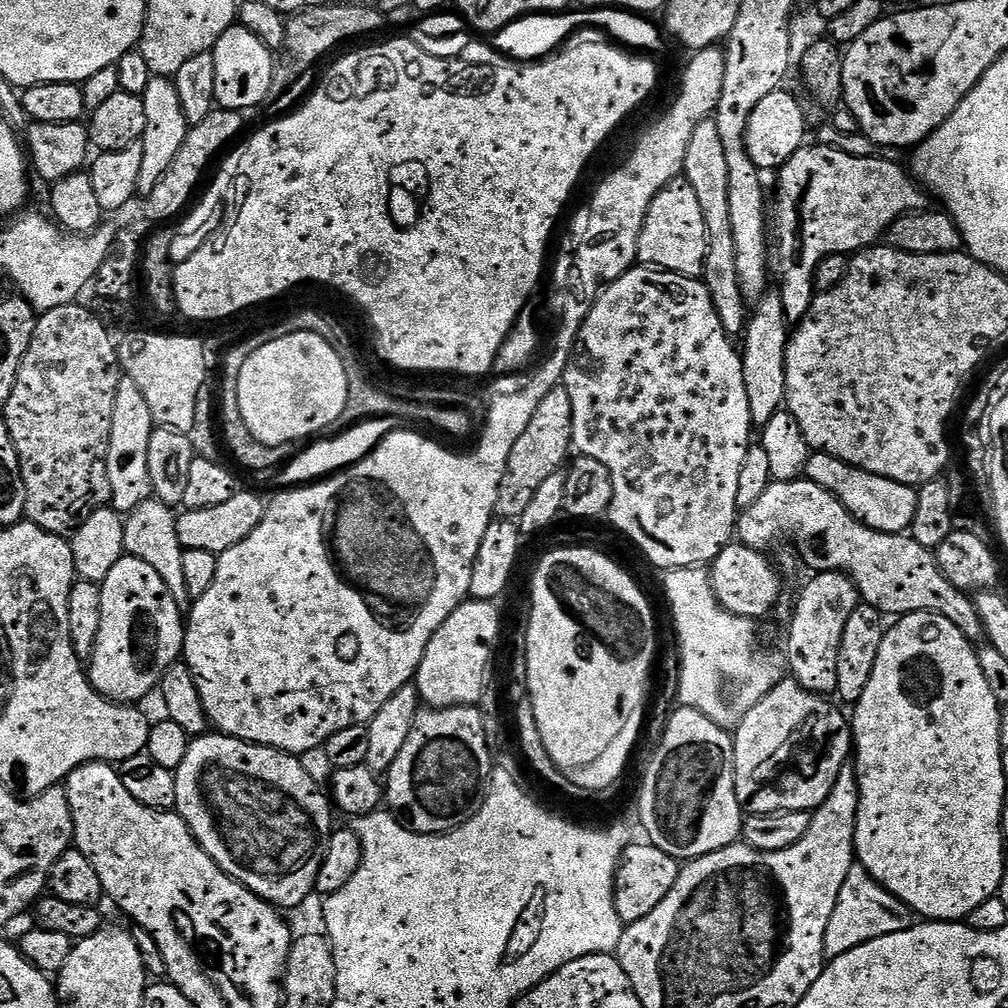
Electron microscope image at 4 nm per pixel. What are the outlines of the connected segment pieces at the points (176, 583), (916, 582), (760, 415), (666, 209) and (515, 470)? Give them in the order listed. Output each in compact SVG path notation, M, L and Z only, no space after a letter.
M155 498L142 502L124 516L124 551L127 555L136 556L142 562L147 562L166 582L166 590L174 598L181 610L187 609L190 597L186 590L186 577L182 567L184 547L178 542L177 513L169 505Z
M807 478L790 482L773 480L758 494L754 506L739 513L736 536L739 543L759 552L768 550L779 536L792 540L797 554L813 573L843 572L857 588L859 599L877 608L885 617L937 612L942 618L950 618L967 640L985 639L973 597L946 579L933 549L922 546L911 535L879 532L866 526L863 520L846 510L833 492L818 486L818 482Z
M769 291L758 301L755 308L742 337L742 343L744 343L744 348L742 344L742 355L744 358L744 377L746 378L746 398L750 398L750 418L753 425L762 426L766 422L770 422L770 418L774 418L774 414L781 411L784 404L784 391L786 390L784 363L786 362L786 346L790 335L790 325L784 313L779 291Z
M677 178L671 184L667 184L662 191L654 198L654 202L650 202L650 210L646 214L646 222L642 226L642 234L638 238L638 254L637 261L641 265L649 268L662 268L665 272L677 272L683 276L703 277L704 263L706 262L706 250L708 249L708 235L706 234L706 218L702 218L702 206L698 203L698 197L694 194L694 186L690 186L688 181L683 178Z
M558 386L542 398L538 410L534 410L534 418L530 418L530 426L514 442L514 450L510 450L510 458L506 462L506 474L502 474L502 482L498 486L498 502L495 515L502 520L519 521L534 494L550 474L561 471L569 459L568 452L572 446L572 419L574 406L570 406L570 394Z

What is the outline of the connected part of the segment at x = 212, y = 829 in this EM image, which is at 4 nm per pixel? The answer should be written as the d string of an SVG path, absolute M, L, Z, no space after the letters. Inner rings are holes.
M205 734L195 737L189 743L186 758L182 758L182 766L178 766L174 771L176 774L174 811L182 817L186 826L190 826L190 830L202 846L202 850L206 850L206 854L210 854L210 858L214 858L214 862L223 872L230 874L238 883L247 886L256 896L261 896L263 900L267 900L269 904L280 910L296 908L308 895L311 897L315 893L318 870L322 866L322 858L326 854L328 839L332 837L334 831L334 823L332 824L334 808L325 789L317 784L314 778L310 778L310 774L306 774L306 770L302 770L299 759L293 753L279 752L276 748L263 748L261 744L248 744L245 740L239 740L233 736Z

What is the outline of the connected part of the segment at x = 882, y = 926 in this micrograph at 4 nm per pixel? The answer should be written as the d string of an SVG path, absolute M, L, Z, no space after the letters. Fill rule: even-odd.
M853 863L850 874L846 874L846 882L842 882L842 890L838 893L838 906L834 906L834 914L830 914L830 926L826 926L824 955L829 961L835 962L840 956L849 955L855 948L865 946L874 938L904 932L913 923L912 909L884 889L861 864Z

